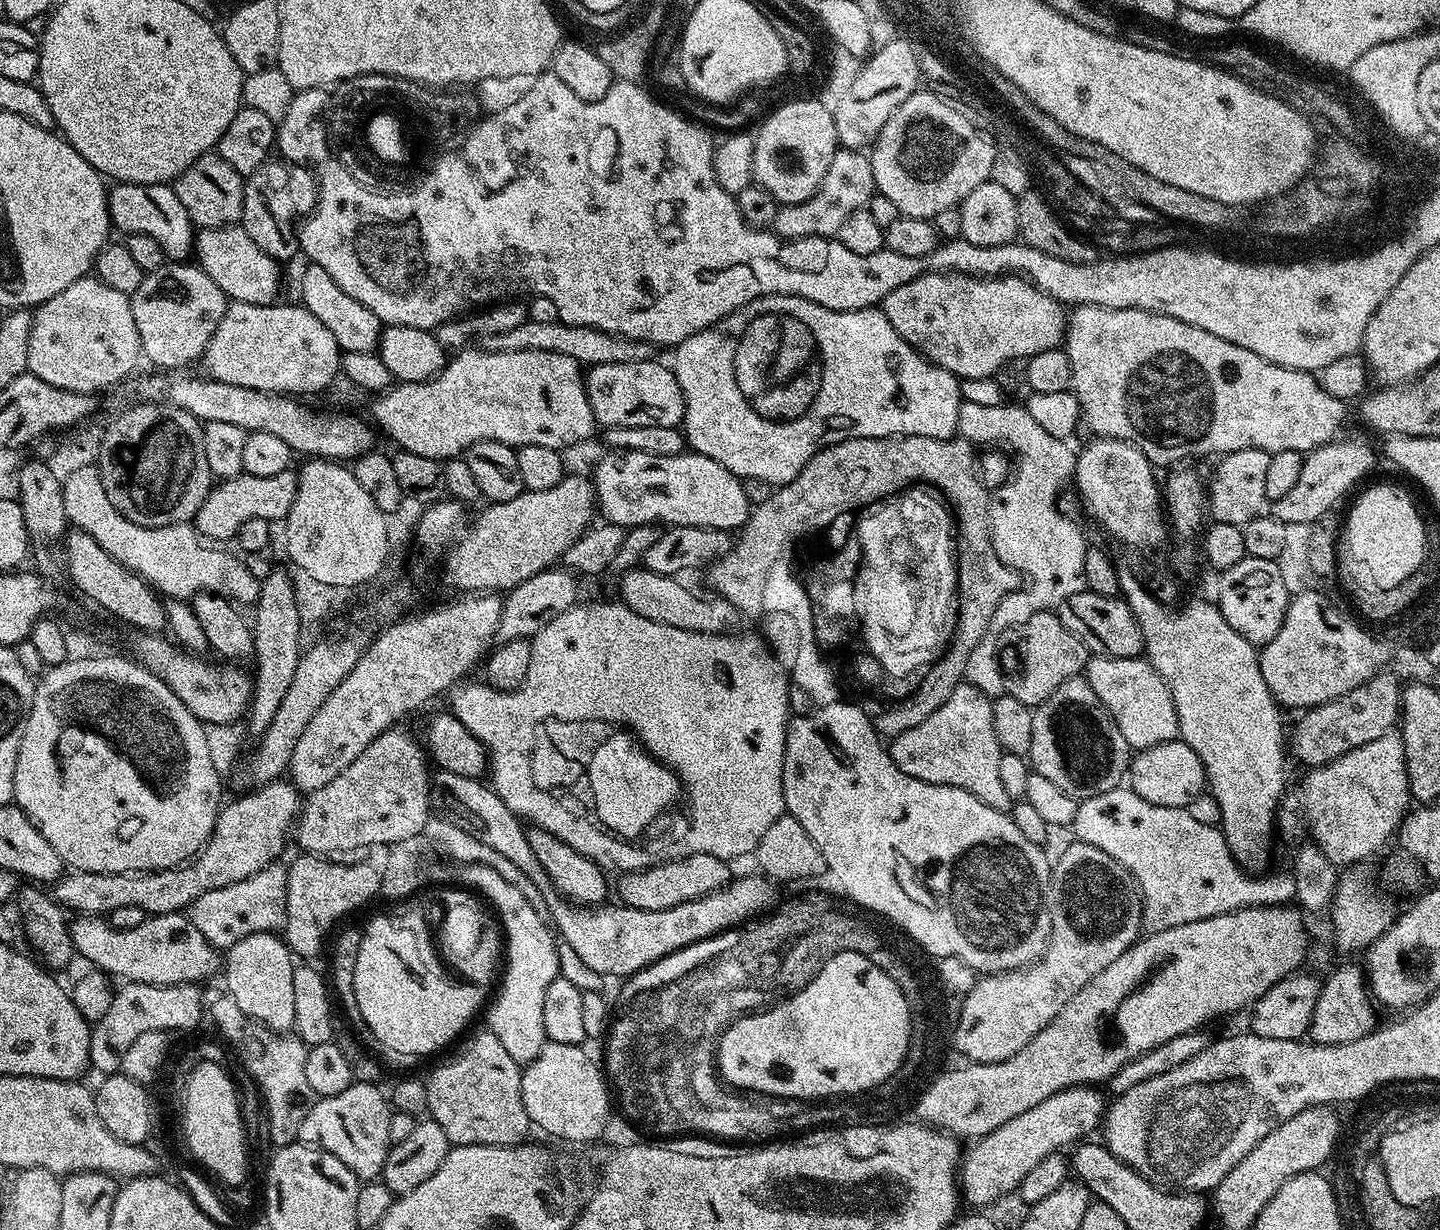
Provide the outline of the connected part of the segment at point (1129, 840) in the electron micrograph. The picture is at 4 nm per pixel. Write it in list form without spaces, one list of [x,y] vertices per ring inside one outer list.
[[[1128,786],[1079,801],[1070,828],[1076,831],[1079,843],[1098,846],[1130,874],[1142,901],[1142,924],[1148,932],[1170,930],[1170,926],[1214,918],[1239,908],[1288,906],[1296,899],[1291,871],[1266,880],[1247,880],[1245,869],[1236,863],[1219,827],[1196,821],[1187,808],[1154,806],[1146,798],[1138,798]]]

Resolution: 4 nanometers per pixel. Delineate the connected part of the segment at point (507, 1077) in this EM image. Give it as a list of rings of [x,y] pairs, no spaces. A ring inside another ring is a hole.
[[[490,1030],[464,1044],[453,1060],[440,1064],[429,1076],[427,1115],[446,1130],[449,1145],[481,1144],[507,1148],[519,1144],[530,1129],[522,1102],[522,1068]]]

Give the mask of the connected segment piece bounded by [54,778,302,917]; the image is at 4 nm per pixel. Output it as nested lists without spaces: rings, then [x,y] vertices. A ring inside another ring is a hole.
[[[281,778],[279,780],[272,781],[271,784],[262,784],[251,789],[253,792],[248,792],[245,796],[237,798],[233,804],[225,803],[220,809],[218,818],[216,819],[216,825],[212,831],[212,838],[192,857],[186,864],[180,865],[179,868],[167,868],[166,870],[158,870],[157,872],[78,872],[73,871],[71,874],[65,874],[56,881],[54,885],[54,899],[55,902],[65,909],[70,910],[73,908],[73,913],[83,914],[86,916],[102,916],[107,917],[108,913],[114,910],[120,909],[122,906],[138,906],[145,912],[145,914],[151,914],[153,916],[161,916],[167,912],[184,912],[196,899],[202,894],[206,894],[210,890],[215,888],[221,888],[222,886],[230,886],[230,882],[242,882],[242,878],[250,878],[250,874],[258,874],[258,870],[262,870],[268,864],[275,864],[281,859],[280,856],[284,852],[284,847],[287,846],[288,840],[290,844],[290,833],[293,831],[294,825],[299,817],[302,807],[302,796],[298,791],[295,784],[289,782],[287,779]]]

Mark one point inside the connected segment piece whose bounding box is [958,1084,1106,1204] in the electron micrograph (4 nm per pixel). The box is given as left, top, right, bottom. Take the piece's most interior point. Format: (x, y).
(998, 1163)

